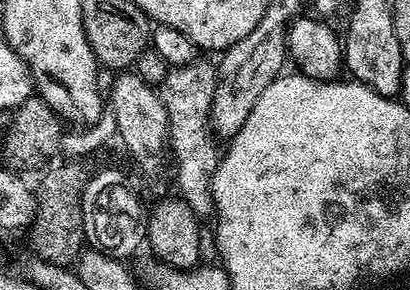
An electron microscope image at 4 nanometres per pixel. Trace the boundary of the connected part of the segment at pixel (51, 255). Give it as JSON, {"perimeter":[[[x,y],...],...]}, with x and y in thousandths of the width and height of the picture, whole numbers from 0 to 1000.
{"perimeter":[[[151,552],[105,614],[90,617],[88,734],[71,783],[73,848],[95,890],[139,917],[168,921],[205,859],[200,803],[200,666],[215,634],[224,576],[210,552]]]}

